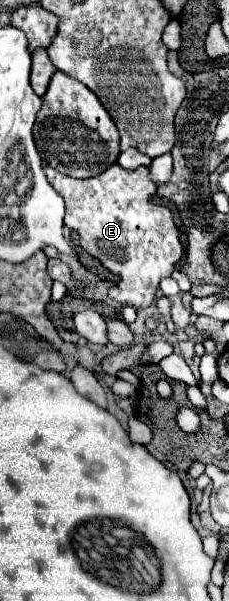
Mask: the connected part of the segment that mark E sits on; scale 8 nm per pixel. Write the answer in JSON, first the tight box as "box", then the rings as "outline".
{"box":[44,164,184,310],"outline":[[[114,164],[88,180],[74,180],[50,166],[44,168],[44,174],[52,188],[66,200],[64,224],[78,232],[80,246],[112,274],[120,276],[122,286],[114,286],[110,298],[136,310],[148,308],[154,302],[160,280],[172,274],[184,254],[172,212],[152,202],[156,186],[148,178],[148,168],[124,170]]]}

